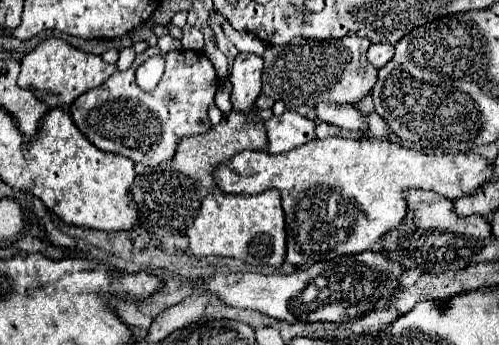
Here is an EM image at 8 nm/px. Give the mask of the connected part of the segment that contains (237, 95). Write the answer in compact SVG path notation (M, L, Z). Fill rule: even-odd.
M240 52L234 58L230 70L232 82L232 104L238 112L248 112L254 106L260 90L262 90L262 64L264 58L248 52Z

